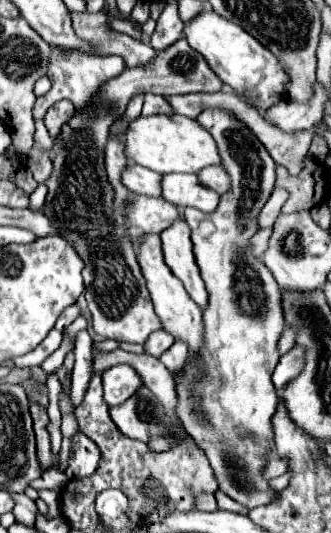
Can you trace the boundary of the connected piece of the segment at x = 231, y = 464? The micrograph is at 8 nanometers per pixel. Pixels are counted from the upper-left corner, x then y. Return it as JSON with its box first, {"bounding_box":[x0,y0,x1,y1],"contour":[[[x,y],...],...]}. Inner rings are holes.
{"bounding_box":[176,108,284,508],"contour":[[[208,108],[196,120],[214,136],[222,166],[232,178],[232,190],[220,196],[218,208],[210,214],[194,208],[184,210],[210,300],[204,310],[206,348],[200,356],[190,358],[186,372],[176,378],[176,412],[186,432],[206,452],[220,490],[232,500],[256,508],[276,496],[262,478],[262,468],[268,462],[270,448],[274,448],[272,416],[278,394],[270,376],[280,358],[278,340],[284,320],[280,288],[272,272],[252,254],[250,238],[258,232],[258,212],[274,190],[274,160],[264,144],[254,134],[250,136],[250,128],[234,120],[230,112]]]}

